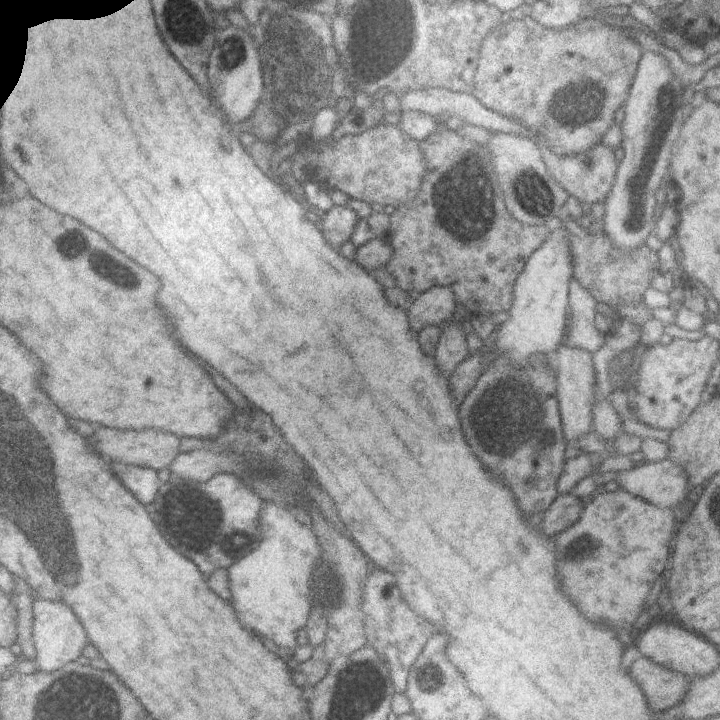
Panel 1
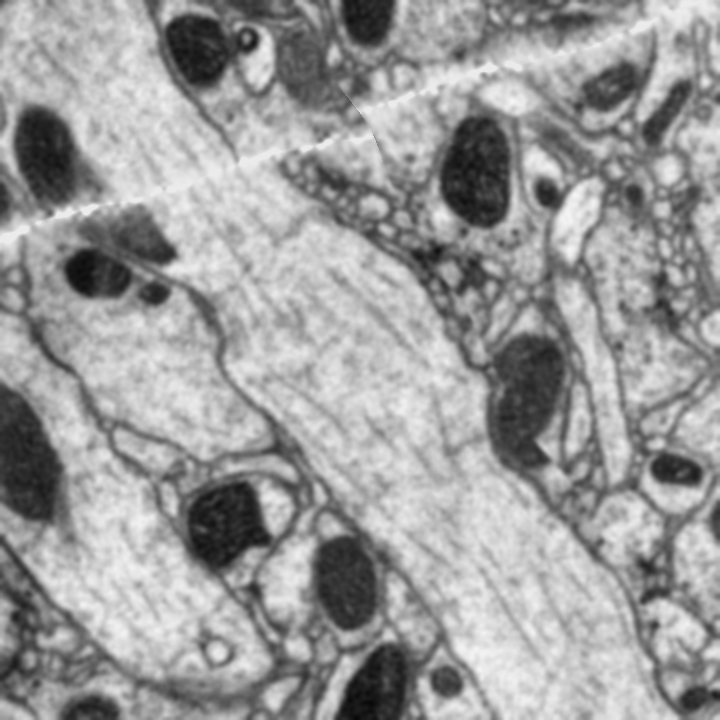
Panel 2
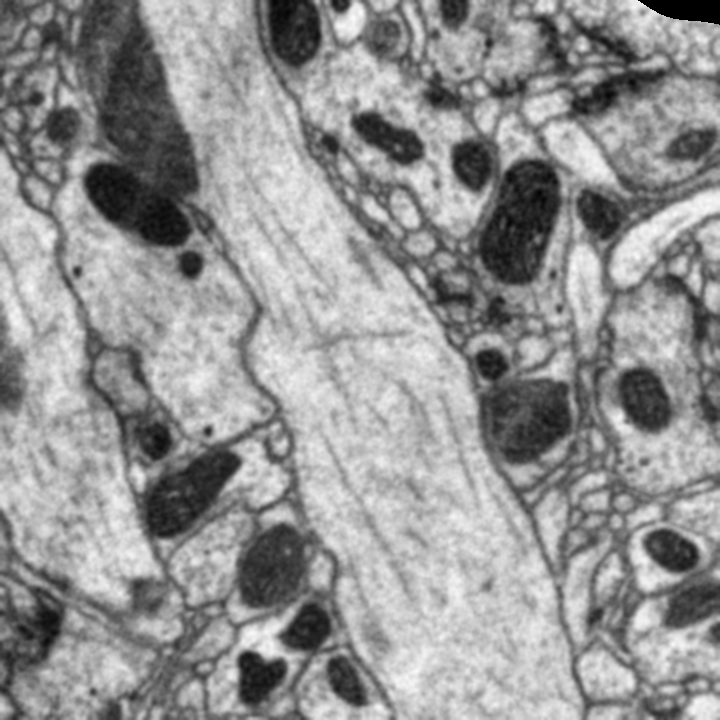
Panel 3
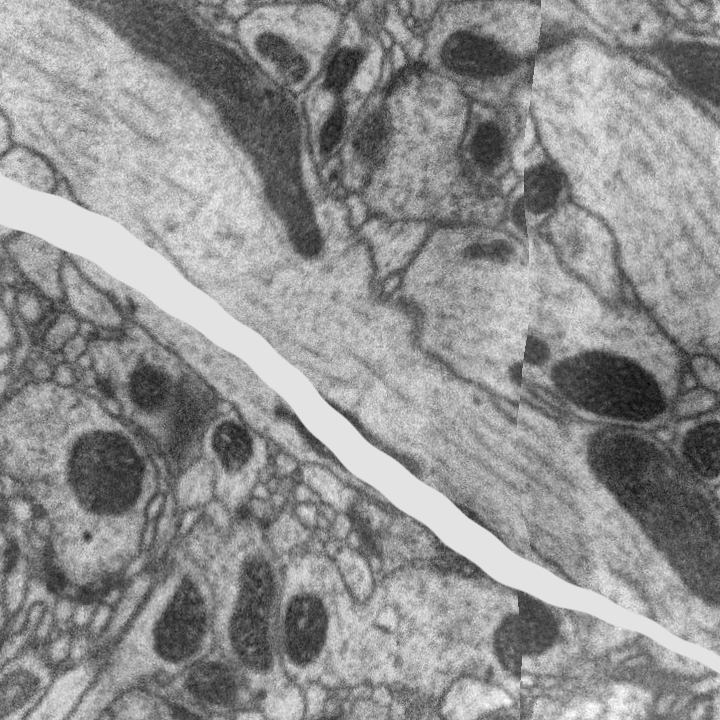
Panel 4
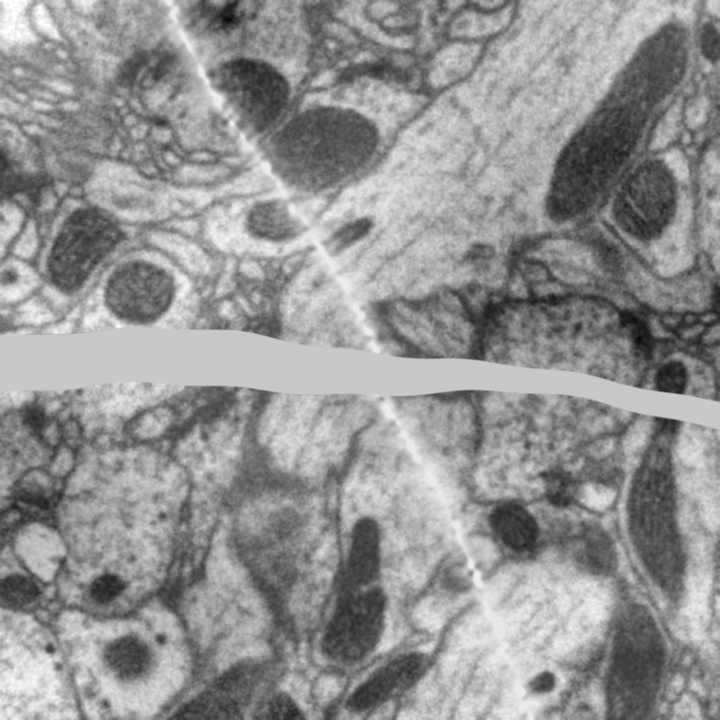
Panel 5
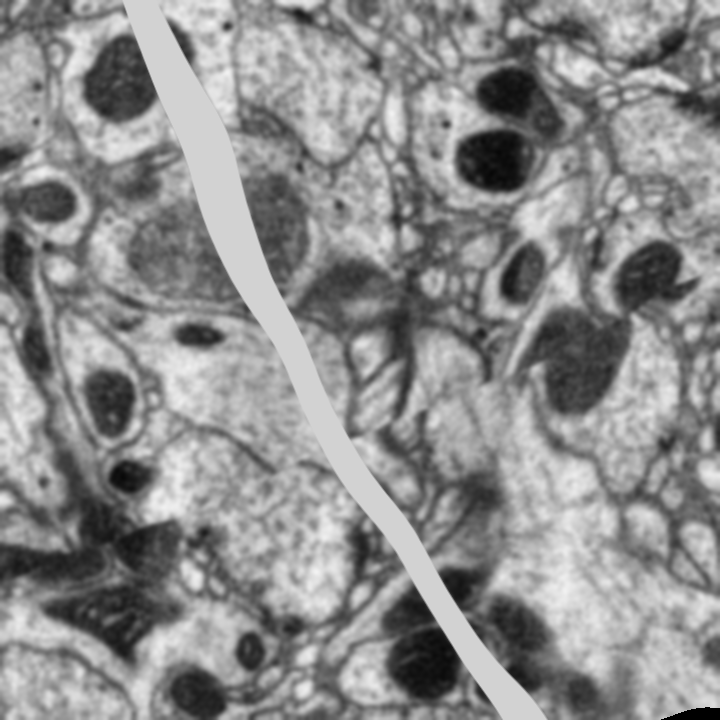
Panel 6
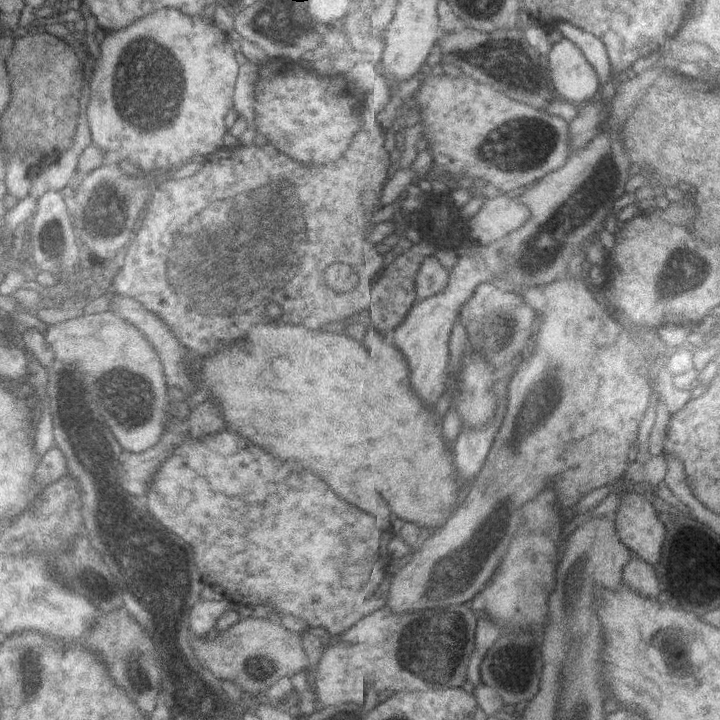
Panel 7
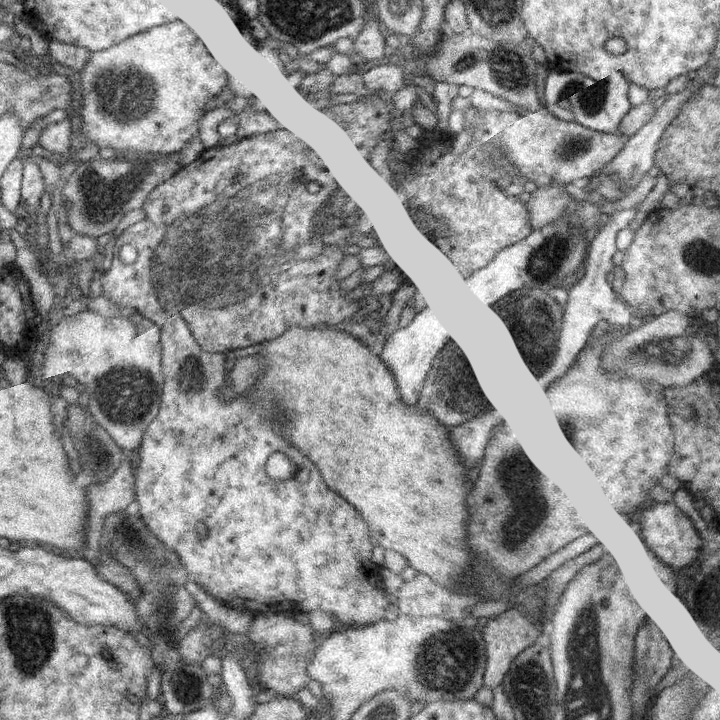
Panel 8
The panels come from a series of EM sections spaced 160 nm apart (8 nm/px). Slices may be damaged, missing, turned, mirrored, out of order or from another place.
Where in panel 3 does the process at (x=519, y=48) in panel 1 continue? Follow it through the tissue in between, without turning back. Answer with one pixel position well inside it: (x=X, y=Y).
(x=657, y=131)

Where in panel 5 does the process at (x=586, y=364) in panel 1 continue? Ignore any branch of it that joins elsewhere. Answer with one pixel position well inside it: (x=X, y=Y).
(x=451, y=63)

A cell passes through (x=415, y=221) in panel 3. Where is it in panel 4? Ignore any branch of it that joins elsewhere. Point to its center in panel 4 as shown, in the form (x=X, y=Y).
(x=356, y=571)

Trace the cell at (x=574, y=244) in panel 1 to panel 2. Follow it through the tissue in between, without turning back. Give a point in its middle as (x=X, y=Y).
(x=621, y=257)

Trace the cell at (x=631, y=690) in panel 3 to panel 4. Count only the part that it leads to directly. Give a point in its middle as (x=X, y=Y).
(x=24, y=176)

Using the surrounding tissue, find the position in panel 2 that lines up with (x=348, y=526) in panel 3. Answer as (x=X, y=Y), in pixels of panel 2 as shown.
(x=402, y=532)

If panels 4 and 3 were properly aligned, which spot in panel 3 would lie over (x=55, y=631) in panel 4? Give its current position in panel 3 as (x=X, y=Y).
(x=711, y=260)

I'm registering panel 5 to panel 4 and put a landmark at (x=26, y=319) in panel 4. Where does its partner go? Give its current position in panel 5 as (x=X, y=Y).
(x=400, y=18)

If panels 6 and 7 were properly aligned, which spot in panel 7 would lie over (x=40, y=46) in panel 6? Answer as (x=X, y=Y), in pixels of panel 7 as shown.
(x=60, y=44)

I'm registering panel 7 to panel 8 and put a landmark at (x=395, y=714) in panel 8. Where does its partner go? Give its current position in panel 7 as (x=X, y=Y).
(x=383, y=689)

